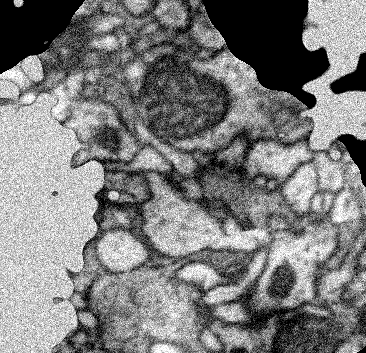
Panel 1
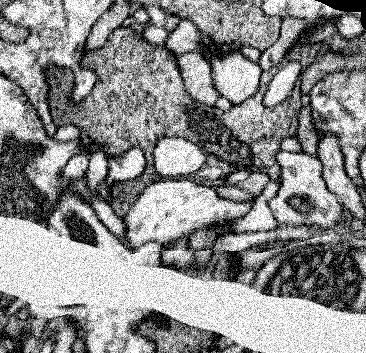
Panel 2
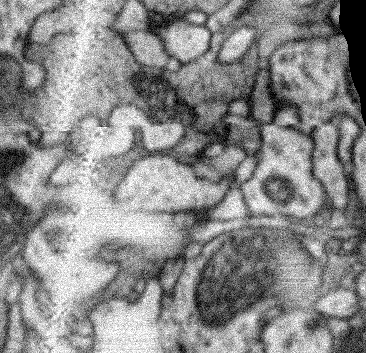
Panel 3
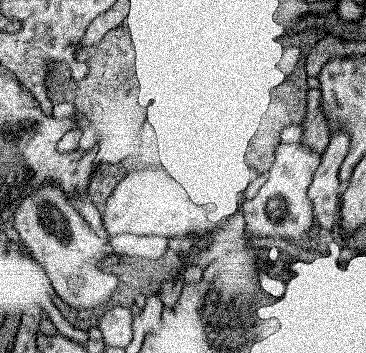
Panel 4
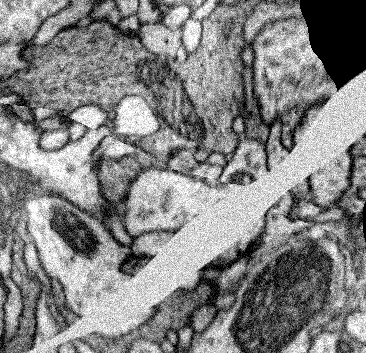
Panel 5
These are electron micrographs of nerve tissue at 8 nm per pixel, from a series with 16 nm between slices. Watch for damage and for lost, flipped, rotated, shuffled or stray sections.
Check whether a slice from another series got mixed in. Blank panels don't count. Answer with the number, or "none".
none

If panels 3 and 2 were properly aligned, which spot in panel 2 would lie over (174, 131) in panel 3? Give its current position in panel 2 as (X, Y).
(195, 159)

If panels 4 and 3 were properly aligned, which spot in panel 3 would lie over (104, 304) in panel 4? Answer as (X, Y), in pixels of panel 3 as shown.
(99, 297)

